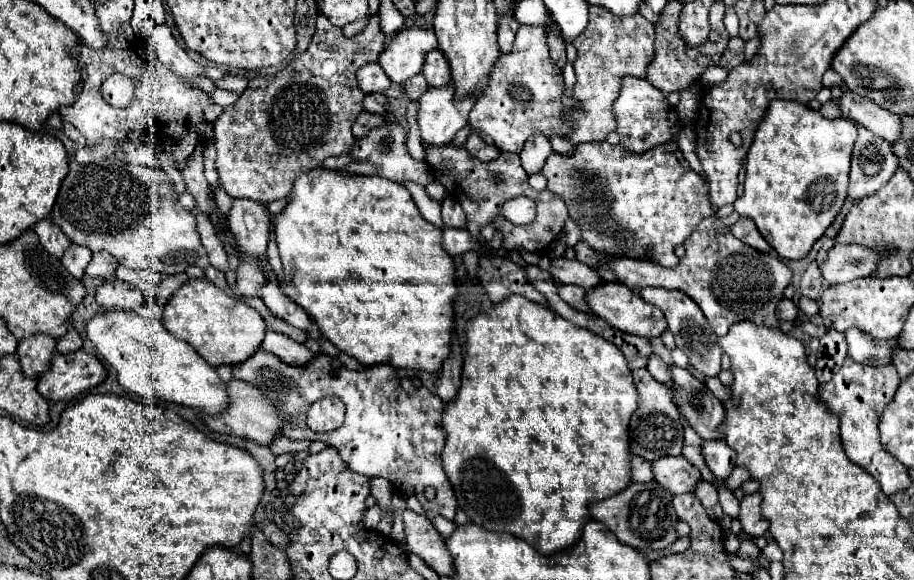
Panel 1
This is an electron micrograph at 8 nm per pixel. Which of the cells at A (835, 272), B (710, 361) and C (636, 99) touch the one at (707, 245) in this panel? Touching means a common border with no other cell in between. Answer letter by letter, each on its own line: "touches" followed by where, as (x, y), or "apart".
A: apart
B: touches (691, 299)
C: apart

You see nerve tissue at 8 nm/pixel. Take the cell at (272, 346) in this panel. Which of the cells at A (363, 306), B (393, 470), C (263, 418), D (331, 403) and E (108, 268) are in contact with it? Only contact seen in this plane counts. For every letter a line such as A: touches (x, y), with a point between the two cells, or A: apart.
A: apart
B: touches (283, 360)
C: apart
D: apart
E: apart

